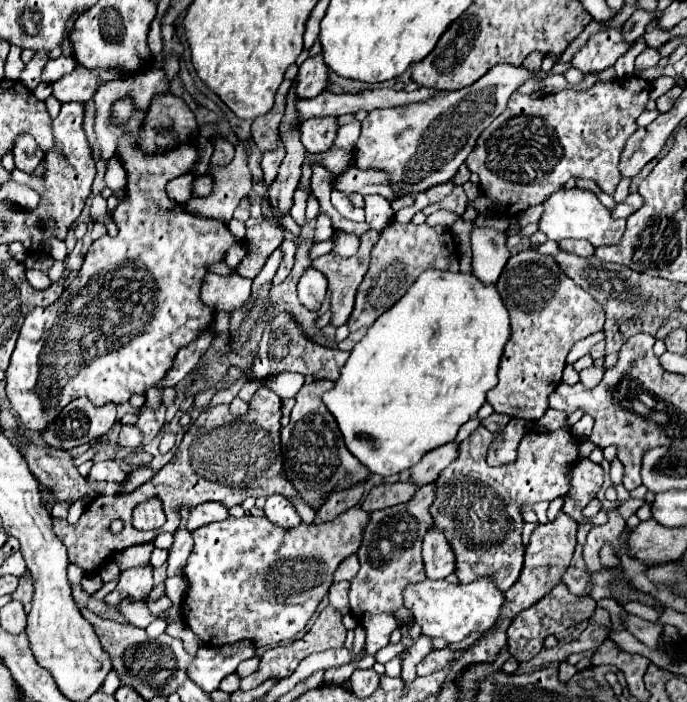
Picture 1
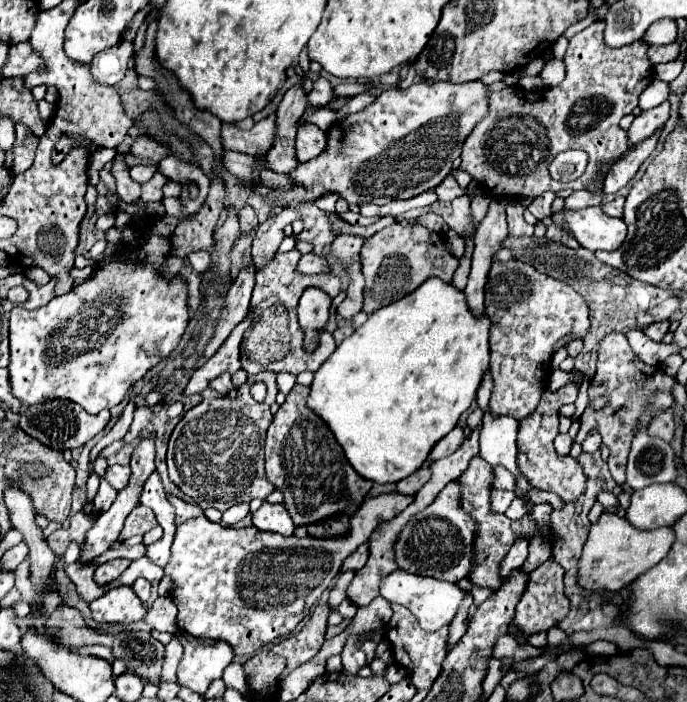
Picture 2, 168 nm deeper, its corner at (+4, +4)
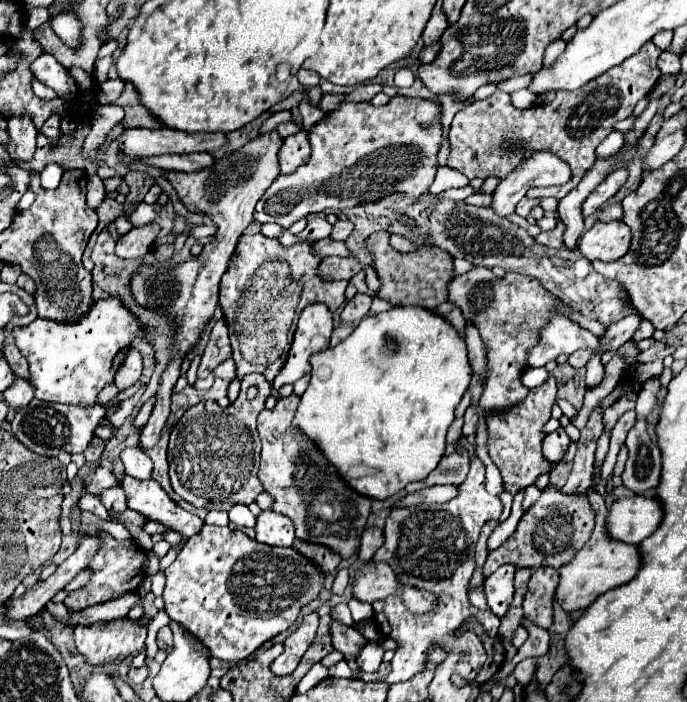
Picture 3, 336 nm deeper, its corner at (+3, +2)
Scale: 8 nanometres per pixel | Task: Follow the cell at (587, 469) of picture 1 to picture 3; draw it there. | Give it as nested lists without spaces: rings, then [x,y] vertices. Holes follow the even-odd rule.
[[[549,376],[543,386],[531,390],[531,394],[523,400],[523,406],[515,406],[511,414],[495,414],[487,418],[489,428],[489,456],[495,466],[501,470],[503,486],[507,492],[515,494],[517,490],[531,486],[541,474],[549,474],[553,462],[543,456],[543,428],[551,418],[551,408],[557,404],[557,388],[559,382]]]

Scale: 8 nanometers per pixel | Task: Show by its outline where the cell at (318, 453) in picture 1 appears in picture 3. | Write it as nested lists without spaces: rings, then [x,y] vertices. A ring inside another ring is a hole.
[[[291,394],[279,398],[273,410],[263,410],[259,414],[257,430],[263,444],[259,480],[263,482],[265,492],[275,500],[273,512],[293,520],[297,538],[329,546],[343,558],[349,558],[357,550],[359,536],[371,514],[371,498],[347,486],[339,470],[325,458],[319,446],[293,426],[297,404],[299,396]]]

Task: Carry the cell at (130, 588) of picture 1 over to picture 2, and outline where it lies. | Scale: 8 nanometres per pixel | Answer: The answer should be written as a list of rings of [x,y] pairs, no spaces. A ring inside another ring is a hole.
[[[130,586],[112,588],[108,594],[94,600],[90,604],[90,610],[92,618],[104,624],[130,624],[146,616],[140,598],[134,594]]]

